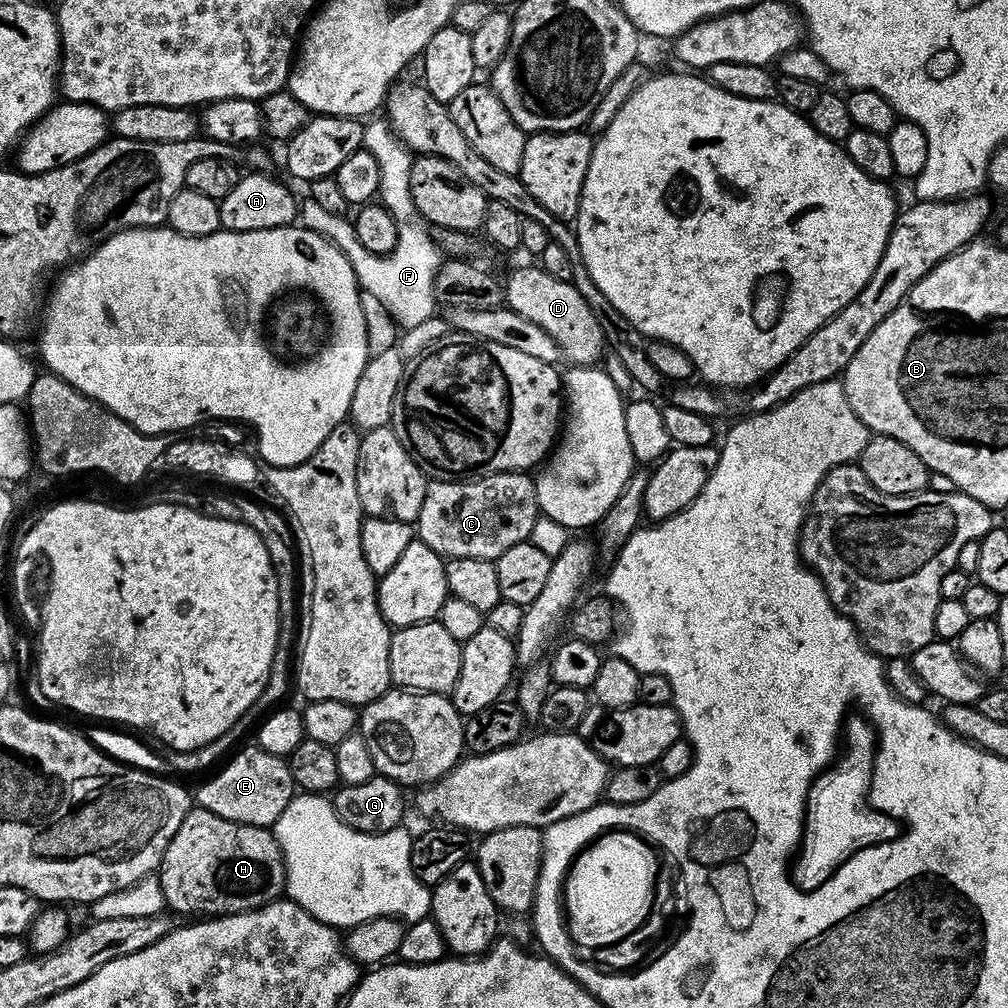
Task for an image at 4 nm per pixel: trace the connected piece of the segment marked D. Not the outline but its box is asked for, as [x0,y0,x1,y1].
[504,266,606,366]

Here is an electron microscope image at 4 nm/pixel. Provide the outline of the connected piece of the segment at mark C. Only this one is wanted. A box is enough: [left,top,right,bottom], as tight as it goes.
[414,472,541,561]

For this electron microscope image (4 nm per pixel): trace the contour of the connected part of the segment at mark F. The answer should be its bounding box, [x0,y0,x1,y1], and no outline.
[298,194,442,329]

